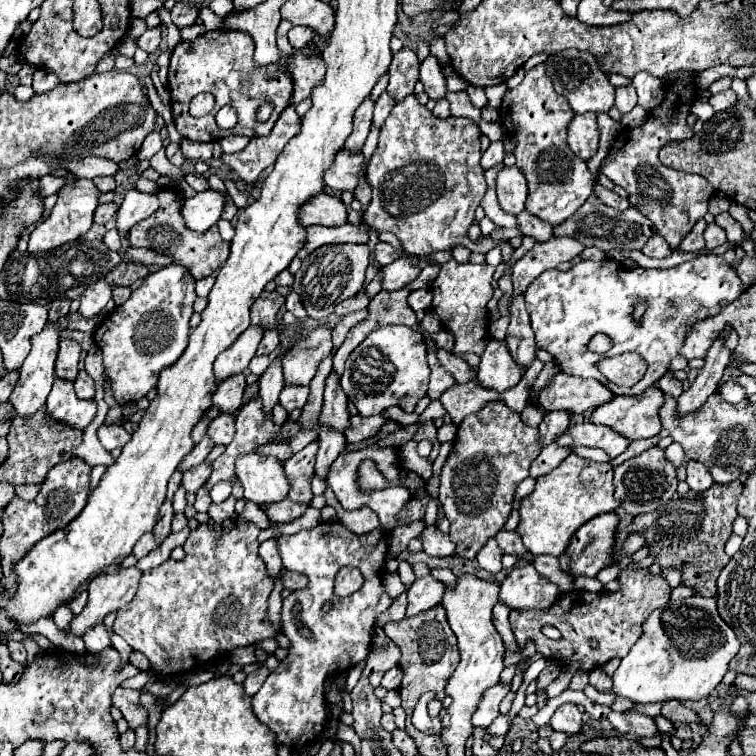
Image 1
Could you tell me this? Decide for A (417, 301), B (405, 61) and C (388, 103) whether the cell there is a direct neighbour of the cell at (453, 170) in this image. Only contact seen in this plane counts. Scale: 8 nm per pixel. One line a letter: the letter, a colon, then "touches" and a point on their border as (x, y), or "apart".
A: apart
B: touches (405, 97)
C: touches (387, 115)

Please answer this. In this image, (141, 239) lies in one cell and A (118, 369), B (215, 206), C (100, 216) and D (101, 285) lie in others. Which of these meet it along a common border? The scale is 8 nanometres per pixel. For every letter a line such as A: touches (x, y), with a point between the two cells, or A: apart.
A: touches (187, 269)
B: touches (188, 227)
C: apart
D: apart

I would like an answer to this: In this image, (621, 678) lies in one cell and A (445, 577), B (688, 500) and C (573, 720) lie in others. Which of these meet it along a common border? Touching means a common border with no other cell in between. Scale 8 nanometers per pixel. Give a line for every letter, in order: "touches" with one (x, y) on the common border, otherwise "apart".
A: apart
B: touches (706, 596)
C: apart

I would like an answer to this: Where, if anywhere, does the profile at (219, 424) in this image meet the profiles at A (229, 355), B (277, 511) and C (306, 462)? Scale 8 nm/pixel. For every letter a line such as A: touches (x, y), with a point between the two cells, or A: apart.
A: apart
B: apart
C: apart

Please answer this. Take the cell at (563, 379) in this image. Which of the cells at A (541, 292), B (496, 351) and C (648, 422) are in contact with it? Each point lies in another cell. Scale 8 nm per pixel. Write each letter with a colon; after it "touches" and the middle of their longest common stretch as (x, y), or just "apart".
A: touches (590, 378)
B: apart
C: touches (601, 404)

